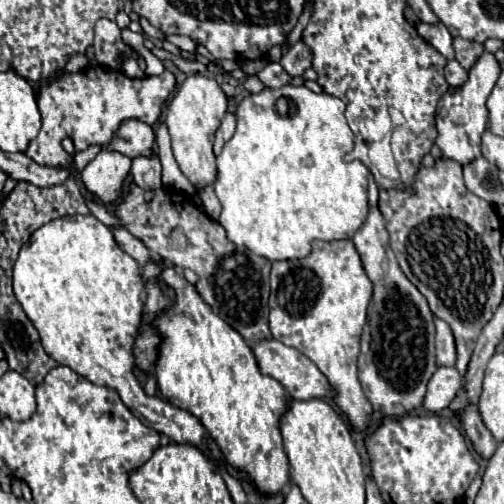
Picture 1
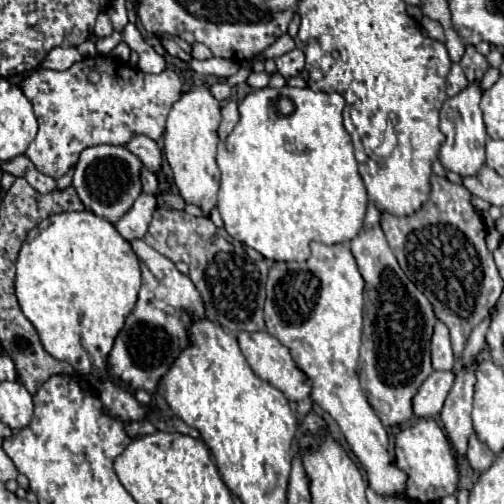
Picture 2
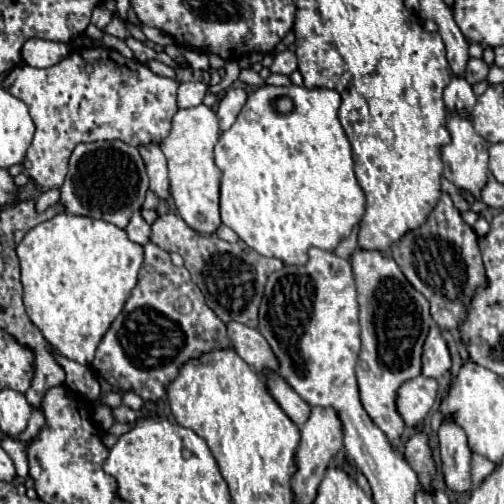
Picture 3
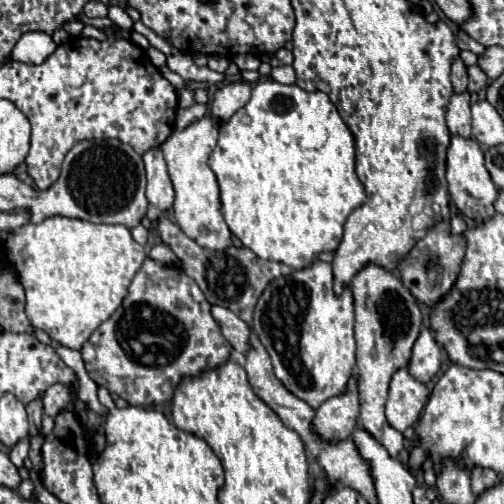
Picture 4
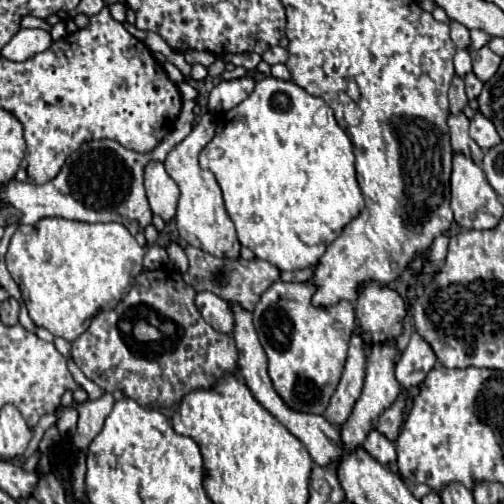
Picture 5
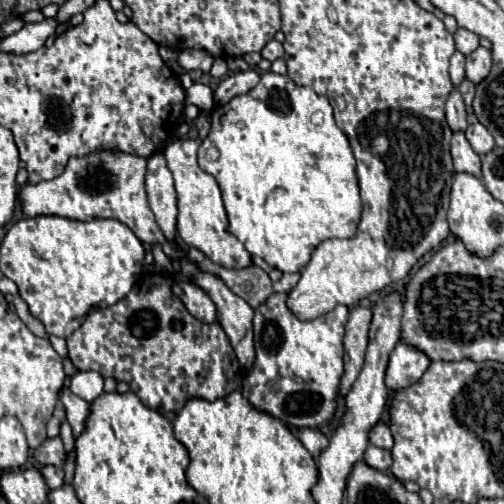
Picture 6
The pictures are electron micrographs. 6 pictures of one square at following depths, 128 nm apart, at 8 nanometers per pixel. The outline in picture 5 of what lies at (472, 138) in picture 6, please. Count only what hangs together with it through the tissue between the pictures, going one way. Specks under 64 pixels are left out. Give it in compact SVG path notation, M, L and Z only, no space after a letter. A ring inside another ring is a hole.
M476 112L476 116L472 118L470 132L472 132L474 142L482 150L488 150L488 148L492 148L492 146L496 146L496 144L502 142L500 136L498 136L498 132L496 132L496 128L494 128L494 124L488 118L484 118L480 112Z

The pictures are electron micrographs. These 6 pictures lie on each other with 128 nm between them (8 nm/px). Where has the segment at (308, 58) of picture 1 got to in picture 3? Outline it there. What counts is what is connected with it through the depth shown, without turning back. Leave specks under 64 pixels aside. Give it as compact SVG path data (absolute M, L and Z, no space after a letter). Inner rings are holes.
M284 50L284 52L280 52L276 58L274 58L274 64L270 66L270 70L272 72L276 72L276 74L292 74L294 70L298 70L298 58L296 58L296 54L292 52L292 50Z

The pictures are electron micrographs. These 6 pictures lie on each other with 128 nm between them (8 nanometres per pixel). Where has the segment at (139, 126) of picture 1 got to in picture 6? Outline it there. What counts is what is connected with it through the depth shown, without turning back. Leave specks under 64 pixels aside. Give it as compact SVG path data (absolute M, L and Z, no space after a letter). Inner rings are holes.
M160 152L148 158L146 168L146 194L150 210L156 216L156 222L168 240L176 238L176 190L172 174L166 166L166 160Z

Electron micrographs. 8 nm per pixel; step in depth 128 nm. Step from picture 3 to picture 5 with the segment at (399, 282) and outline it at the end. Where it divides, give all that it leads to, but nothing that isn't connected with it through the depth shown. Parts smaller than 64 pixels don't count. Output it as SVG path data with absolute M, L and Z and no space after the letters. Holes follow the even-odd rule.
M370 282L360 288L356 318L366 344L398 338L402 334L404 314L406 302L388 286ZM372 430L368 434L368 438L364 440L362 448L366 448L366 452L370 456L376 456L376 460L380 460L380 464L384 464L384 466L396 462L396 444L390 442L386 436L382 436L376 430Z

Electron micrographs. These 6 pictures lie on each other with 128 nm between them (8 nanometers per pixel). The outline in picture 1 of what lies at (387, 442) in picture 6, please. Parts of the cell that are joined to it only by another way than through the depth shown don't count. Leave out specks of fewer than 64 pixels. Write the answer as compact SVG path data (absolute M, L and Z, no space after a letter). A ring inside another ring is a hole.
M438 368L428 382L428 390L424 396L424 410L428 412L440 412L444 410L452 398L458 394L462 388L462 376L456 372L456 368Z

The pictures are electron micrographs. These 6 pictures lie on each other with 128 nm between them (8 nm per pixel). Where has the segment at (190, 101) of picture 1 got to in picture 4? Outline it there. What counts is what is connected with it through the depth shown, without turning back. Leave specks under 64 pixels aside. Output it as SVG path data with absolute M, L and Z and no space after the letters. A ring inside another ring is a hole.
M202 116L200 120L192 122L188 128L174 132L168 140L160 146L168 164L168 174L174 184L176 200L174 200L174 218L182 232L196 240L202 248L208 250L224 250L232 246L232 232L228 230L222 210L220 210L220 196L218 196L218 182L214 172L208 166L208 156L218 140L218 124L210 116Z

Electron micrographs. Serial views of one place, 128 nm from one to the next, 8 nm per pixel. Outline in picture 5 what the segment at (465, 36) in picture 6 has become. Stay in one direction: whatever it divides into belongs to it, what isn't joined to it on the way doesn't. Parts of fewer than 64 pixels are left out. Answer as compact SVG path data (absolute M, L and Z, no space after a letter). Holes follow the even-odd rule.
M470 30L470 46L468 50L480 50L482 46L486 46L490 40L488 34L484 34L482 30Z

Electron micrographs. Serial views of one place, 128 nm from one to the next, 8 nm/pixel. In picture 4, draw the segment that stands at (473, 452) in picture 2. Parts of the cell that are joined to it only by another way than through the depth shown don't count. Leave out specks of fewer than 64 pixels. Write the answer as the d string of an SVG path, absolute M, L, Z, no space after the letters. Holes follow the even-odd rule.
M474 468L472 470L472 492L476 496L480 496L484 490L496 486L498 482L500 482L500 478L492 470L484 470L484 468Z

